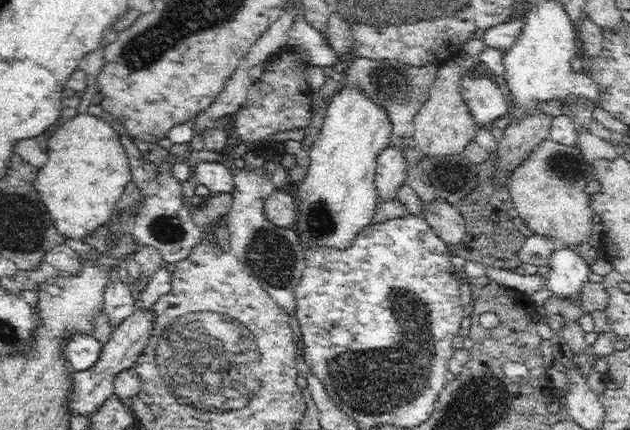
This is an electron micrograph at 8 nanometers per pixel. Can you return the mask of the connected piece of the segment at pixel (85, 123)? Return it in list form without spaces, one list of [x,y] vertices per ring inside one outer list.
[[[90,110],[86,114],[77,113],[71,120],[64,122],[57,127],[55,134],[49,137],[47,144],[47,164],[38,168],[35,188],[41,200],[45,202],[45,207],[49,211],[49,216],[53,219],[59,234],[67,238],[84,240],[91,232],[95,232],[99,226],[107,224],[113,214],[114,209],[119,205],[119,200],[124,193],[127,182],[132,180],[131,169],[127,151],[117,142],[109,126],[109,119],[102,116],[97,110]]]

